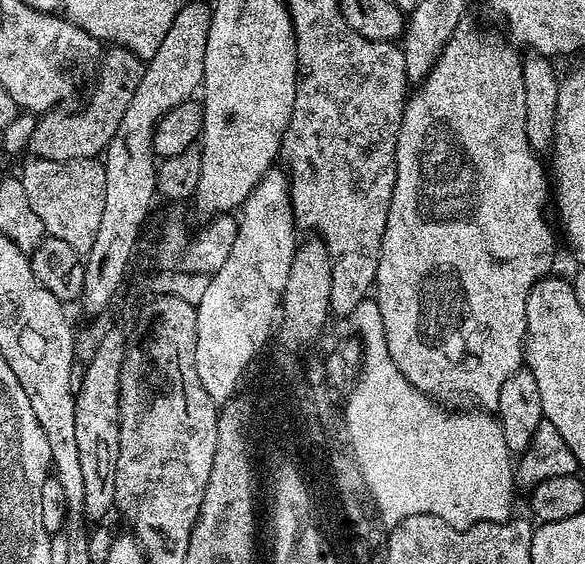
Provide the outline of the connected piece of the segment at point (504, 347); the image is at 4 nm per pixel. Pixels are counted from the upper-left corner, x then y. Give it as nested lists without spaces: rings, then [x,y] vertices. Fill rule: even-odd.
[[[465,28],[455,32],[440,54],[436,66],[417,87],[415,92],[418,93],[415,96],[413,93],[407,99],[396,146],[396,190],[392,194],[392,206],[388,210],[388,222],[374,283],[388,342],[388,354],[392,362],[396,362],[400,372],[408,378],[408,382],[446,406],[477,406],[482,410],[494,410],[498,407],[500,386],[504,386],[504,382],[508,382],[508,378],[520,371],[524,364],[528,294],[537,280],[541,280],[553,269],[550,267],[554,264],[554,232],[546,221],[545,210],[542,209],[546,199],[549,196],[551,199],[552,184],[551,181],[550,184],[546,181],[546,168],[538,161],[541,160],[539,153],[529,144],[525,130],[523,57],[518,54],[519,49],[501,31],[481,32],[478,28]]]

